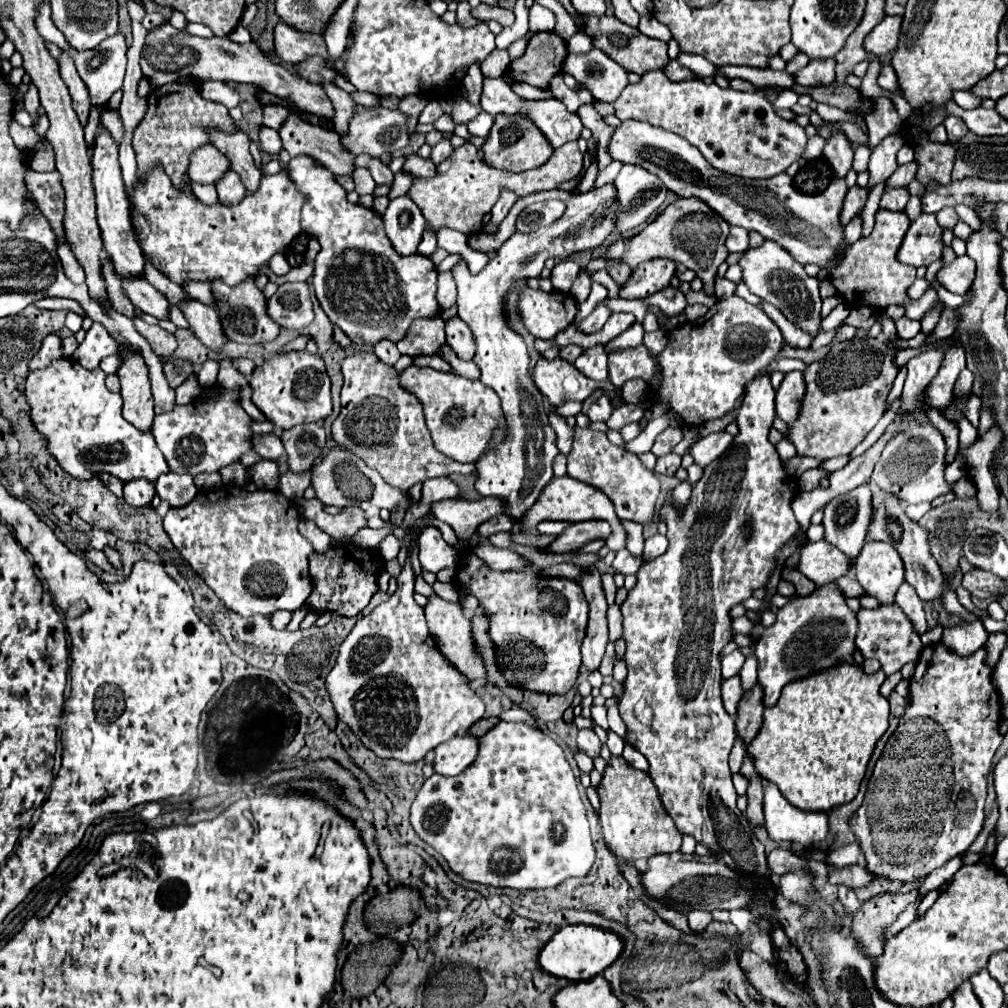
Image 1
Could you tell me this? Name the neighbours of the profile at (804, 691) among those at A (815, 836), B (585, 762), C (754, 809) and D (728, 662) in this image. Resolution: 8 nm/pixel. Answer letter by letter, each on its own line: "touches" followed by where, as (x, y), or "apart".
A: touches (793, 804)
B: apart
C: touches (754, 766)
D: apart

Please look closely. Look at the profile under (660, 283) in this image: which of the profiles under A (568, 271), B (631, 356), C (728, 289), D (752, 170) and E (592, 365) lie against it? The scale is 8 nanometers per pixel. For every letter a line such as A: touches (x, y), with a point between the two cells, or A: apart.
A: apart
B: apart
C: apart
D: apart
E: apart

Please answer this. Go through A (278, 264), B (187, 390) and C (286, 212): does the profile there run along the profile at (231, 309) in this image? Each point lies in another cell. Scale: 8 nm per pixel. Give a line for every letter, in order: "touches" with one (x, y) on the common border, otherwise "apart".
A: apart
B: apart
C: touches (230, 284)

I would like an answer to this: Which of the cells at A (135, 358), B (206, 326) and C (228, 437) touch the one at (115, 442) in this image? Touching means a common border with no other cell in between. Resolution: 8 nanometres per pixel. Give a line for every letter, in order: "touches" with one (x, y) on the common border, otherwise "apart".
A: touches (126, 418)
B: apart
C: touches (159, 449)

